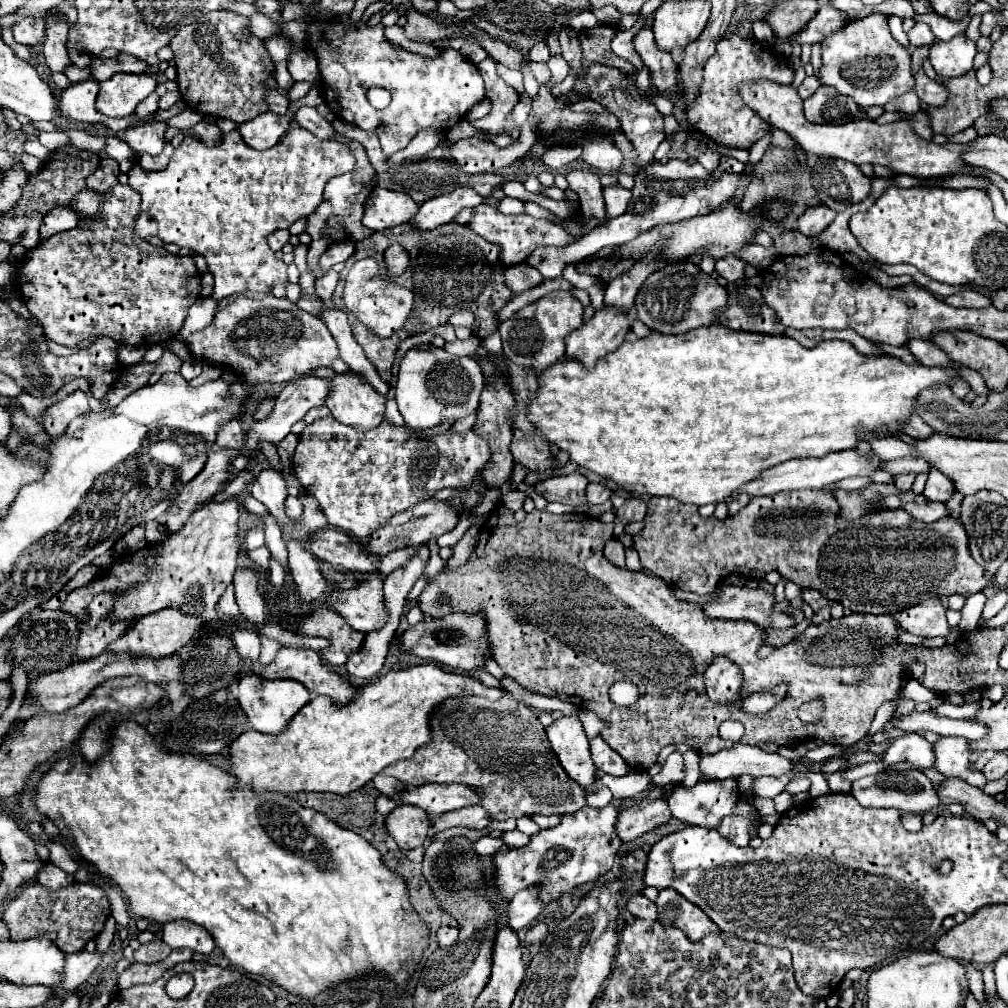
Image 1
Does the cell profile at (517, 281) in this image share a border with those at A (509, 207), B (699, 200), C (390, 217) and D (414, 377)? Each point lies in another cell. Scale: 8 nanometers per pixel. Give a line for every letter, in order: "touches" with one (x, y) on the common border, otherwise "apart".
A: apart
B: touches (535, 268)
C: apart
D: apart

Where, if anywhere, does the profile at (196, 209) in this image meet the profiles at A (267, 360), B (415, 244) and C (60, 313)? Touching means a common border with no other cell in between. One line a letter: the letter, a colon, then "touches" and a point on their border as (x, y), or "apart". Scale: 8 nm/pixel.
A: touches (252, 291)
B: apart
C: touches (139, 211)

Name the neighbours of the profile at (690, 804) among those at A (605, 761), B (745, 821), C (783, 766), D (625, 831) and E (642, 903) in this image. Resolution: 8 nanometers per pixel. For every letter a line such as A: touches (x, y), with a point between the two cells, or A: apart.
A: apart
B: touches (728, 815)
C: touches (721, 779)
D: touches (668, 807)
E: apart

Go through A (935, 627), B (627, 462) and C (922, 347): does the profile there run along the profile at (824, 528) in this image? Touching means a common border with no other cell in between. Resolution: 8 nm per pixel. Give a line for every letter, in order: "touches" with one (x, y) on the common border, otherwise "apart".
A: touches (918, 602)
B: touches (676, 499)
C: apart

